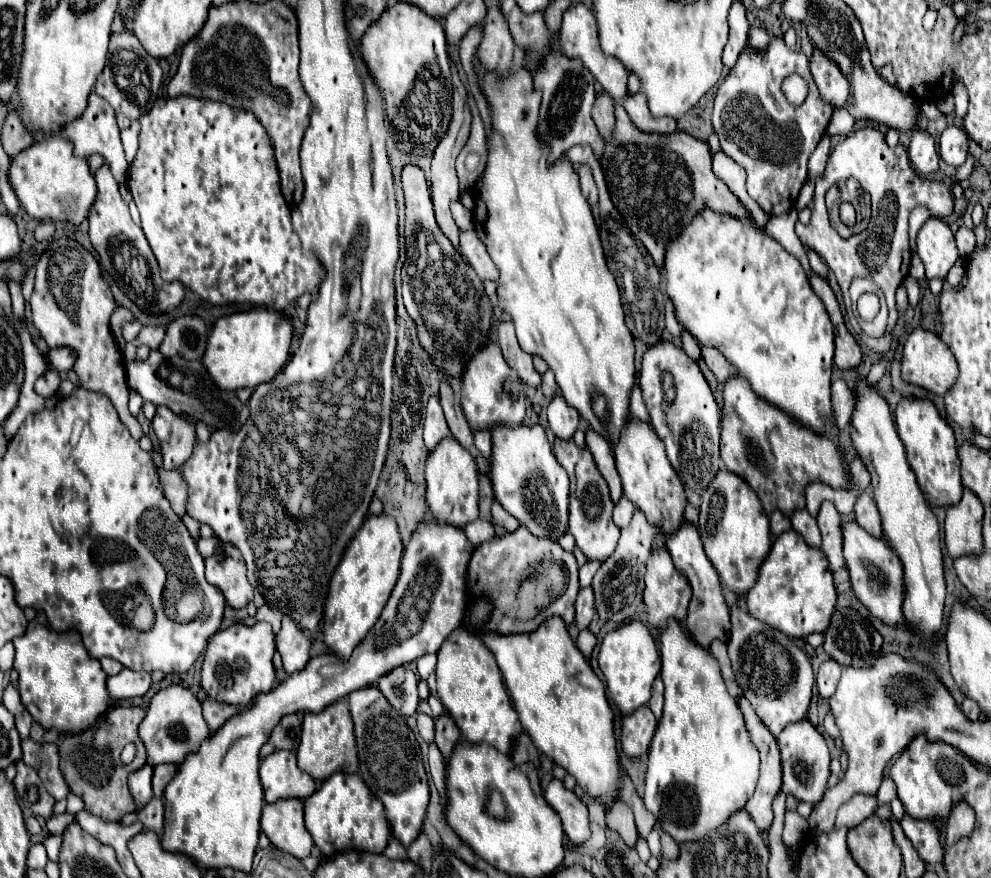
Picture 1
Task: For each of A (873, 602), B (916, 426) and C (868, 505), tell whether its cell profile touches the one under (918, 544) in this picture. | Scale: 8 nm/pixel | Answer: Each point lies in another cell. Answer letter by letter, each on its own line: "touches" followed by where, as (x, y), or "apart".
A: touches (904, 591)
B: touches (908, 463)
C: touches (877, 510)

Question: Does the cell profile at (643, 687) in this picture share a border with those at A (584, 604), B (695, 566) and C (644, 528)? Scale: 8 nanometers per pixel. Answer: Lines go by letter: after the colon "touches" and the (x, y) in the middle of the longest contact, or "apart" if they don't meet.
A: apart
B: apart
C: touches (628, 621)

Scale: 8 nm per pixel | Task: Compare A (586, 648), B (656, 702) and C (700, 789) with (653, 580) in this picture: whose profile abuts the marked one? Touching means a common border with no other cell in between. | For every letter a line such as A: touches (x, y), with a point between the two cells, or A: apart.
A: apart
B: apart
C: touches (673, 619)

